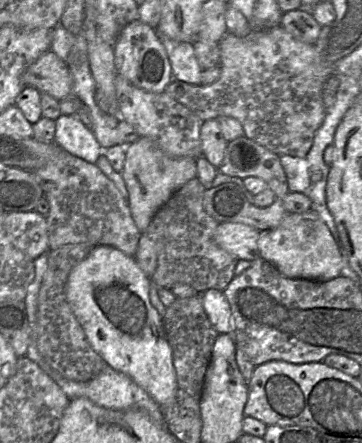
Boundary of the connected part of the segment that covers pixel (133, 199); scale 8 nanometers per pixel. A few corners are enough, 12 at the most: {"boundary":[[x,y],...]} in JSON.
{"boundary":[[148,137],[126,146],[122,176],[140,232],[185,183],[196,159]]}

